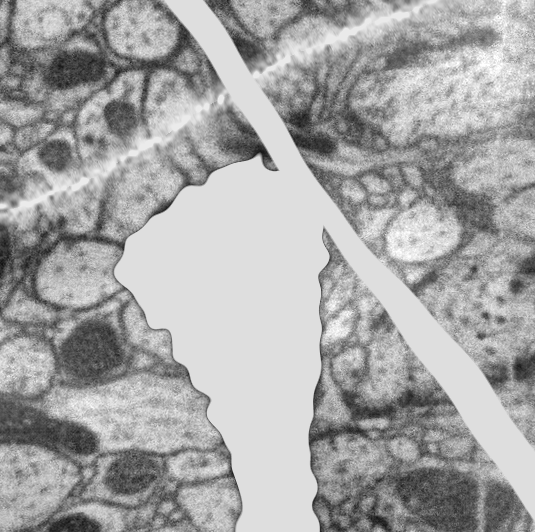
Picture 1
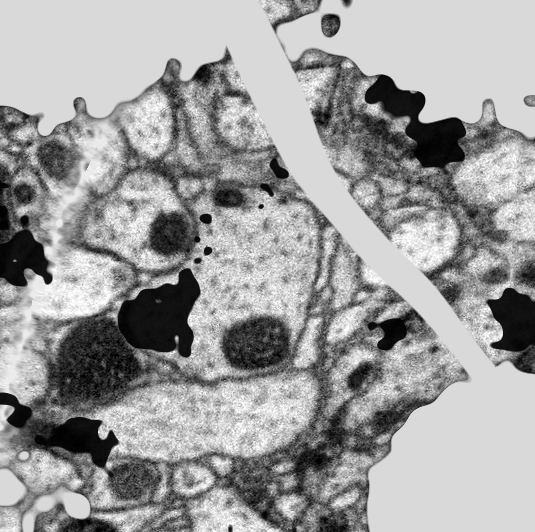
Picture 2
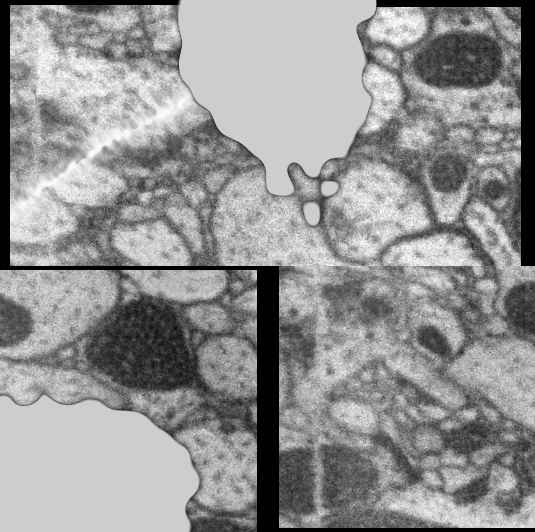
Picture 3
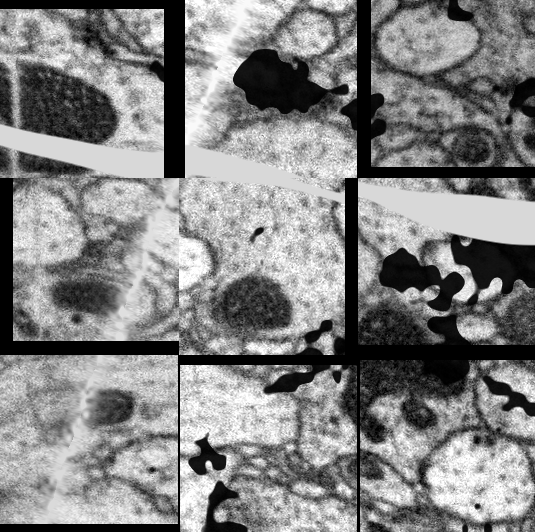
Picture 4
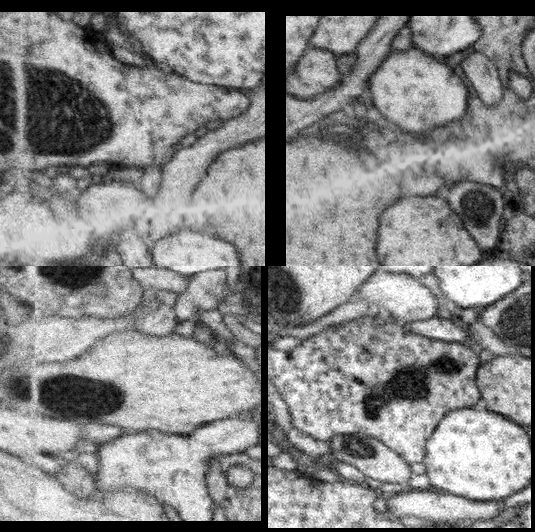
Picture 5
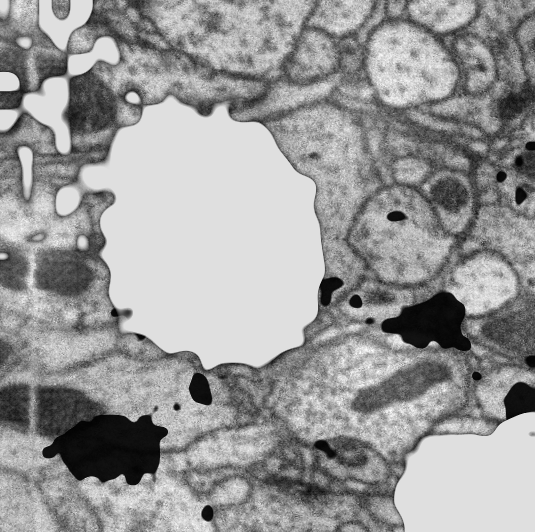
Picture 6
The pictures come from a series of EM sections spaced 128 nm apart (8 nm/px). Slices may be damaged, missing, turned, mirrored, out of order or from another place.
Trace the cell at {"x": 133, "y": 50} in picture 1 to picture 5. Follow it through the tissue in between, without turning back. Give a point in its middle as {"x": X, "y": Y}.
{"x": 441, "y": 28}

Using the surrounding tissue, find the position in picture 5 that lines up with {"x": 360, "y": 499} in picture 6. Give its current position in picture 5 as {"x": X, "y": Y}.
{"x": 364, "y": 492}

